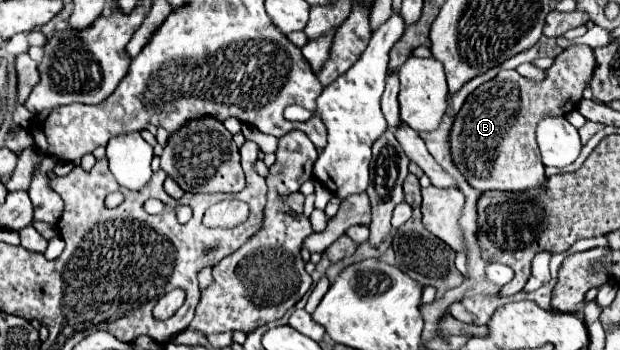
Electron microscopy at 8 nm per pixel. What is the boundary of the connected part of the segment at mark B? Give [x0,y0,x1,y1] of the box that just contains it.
[450,45,594,191]

